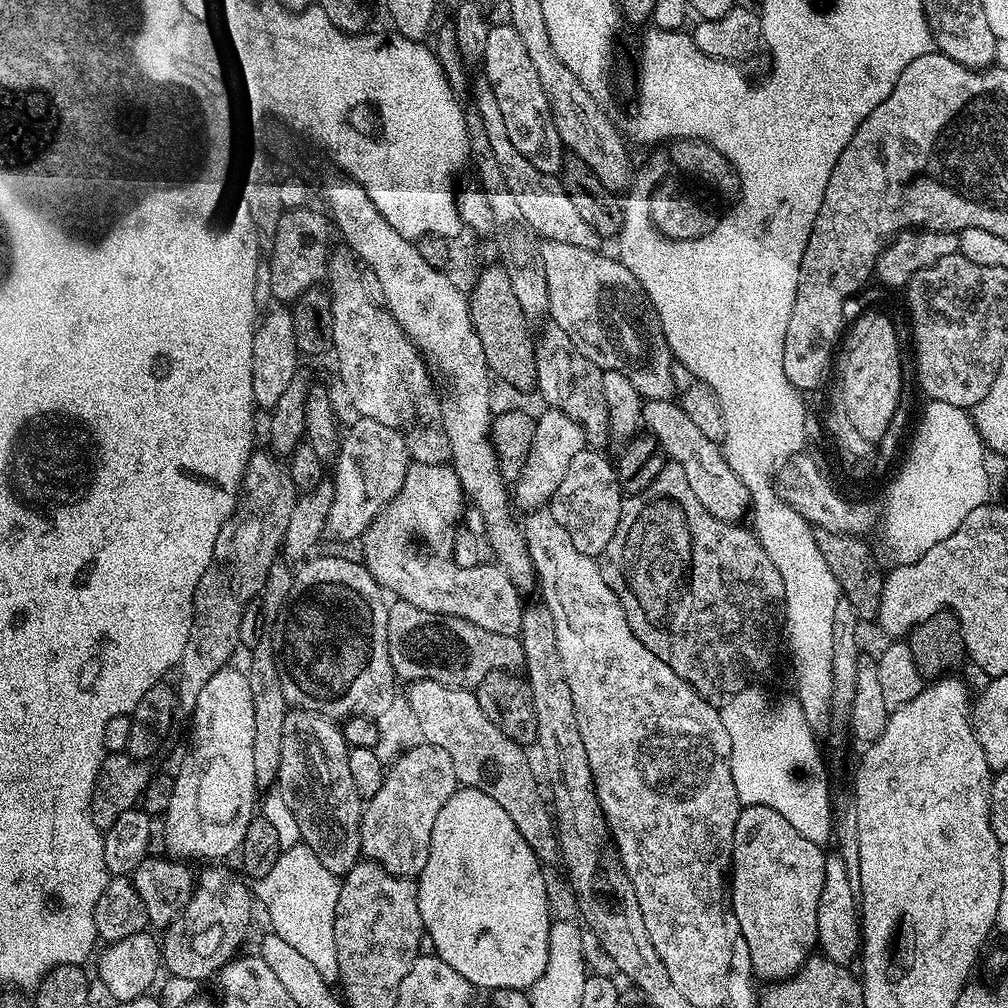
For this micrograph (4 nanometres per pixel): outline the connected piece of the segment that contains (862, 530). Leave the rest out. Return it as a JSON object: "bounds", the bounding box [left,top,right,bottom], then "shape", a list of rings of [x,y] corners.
{"bounds":[774,454,877,537],"shape":[[[797,454],[787,464],[778,469],[774,477],[774,483],[776,492],[782,499],[817,529],[863,537],[875,524],[877,527],[877,509],[875,512],[868,504],[851,504],[846,497],[839,496],[832,489],[831,482],[820,473],[815,458],[808,455]]]}

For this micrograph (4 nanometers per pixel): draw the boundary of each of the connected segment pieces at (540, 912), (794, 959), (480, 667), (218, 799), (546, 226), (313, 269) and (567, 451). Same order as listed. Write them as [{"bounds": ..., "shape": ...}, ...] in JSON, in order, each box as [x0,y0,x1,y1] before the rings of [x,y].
[{"bounds":[416,787,553,990],"shape":[[[457,787],[456,792],[448,799],[446,806],[438,810],[438,818],[434,818],[434,830],[430,834],[430,850],[428,851],[428,861],[426,866],[420,871],[418,883],[416,886],[416,901],[420,917],[424,923],[424,932],[432,939],[431,951],[446,962],[446,966],[454,966],[466,982],[470,982],[478,990],[495,990],[497,988],[519,988],[521,990],[530,990],[538,978],[542,978],[542,970],[546,970],[546,954],[550,954],[550,926],[553,917],[548,916],[548,884],[544,881],[545,869],[542,867],[540,860],[535,856],[534,850],[526,844],[514,826],[513,819],[510,818],[506,811],[494,802],[487,794],[482,794],[482,790],[477,788]]]},{"bounds":[730,804,826,982],"shape":[[[749,804],[741,807],[738,818],[736,819],[736,825],[734,826],[734,842],[732,843],[730,910],[738,918],[741,941],[750,950],[752,971],[759,977],[759,979],[761,976],[761,978],[764,979],[764,982],[787,980],[788,977],[793,976],[794,973],[801,968],[809,956],[813,955],[814,949],[817,947],[816,931],[818,930],[818,898],[822,898],[822,882],[826,878],[825,855],[825,849],[821,847],[821,845],[810,842],[810,838],[802,838],[802,834],[798,834],[798,830],[794,830],[794,826],[790,826],[790,822],[786,822],[786,818],[782,818],[782,814],[778,814],[778,810],[770,810],[770,806],[758,806],[757,804]]]},{"bounds":[388,598,523,689],"shape":[[[399,598],[393,601],[388,604],[388,657],[401,681],[433,680],[451,688],[471,689],[494,670],[523,669],[519,635],[494,634],[494,630],[482,630],[482,626],[457,616],[430,614]]]},{"bounds":[162,666,258,862],"shape":[[[225,666],[217,670],[214,678],[210,678],[210,682],[206,682],[206,686],[202,686],[202,694],[198,694],[196,699],[196,711],[191,713],[192,720],[192,744],[193,748],[184,756],[184,761],[180,764],[180,773],[174,776],[174,794],[170,794],[170,806],[168,811],[162,817],[164,823],[164,844],[168,847],[167,855],[172,858],[179,858],[184,862],[193,862],[192,860],[208,860],[204,862],[220,862],[223,856],[228,856],[239,849],[240,844],[244,841],[246,834],[246,826],[250,826],[250,822],[254,818],[254,809],[258,804],[258,785],[255,780],[253,765],[253,741],[254,741],[254,707],[253,695],[250,694],[249,683],[247,682],[247,671],[240,672],[233,666]]]},{"bounds":[474,78,602,252],"shape":[[[480,78],[476,84],[476,100],[474,106],[482,114],[482,123],[486,126],[486,138],[490,138],[490,146],[494,150],[494,158],[498,158],[498,166],[502,166],[502,174],[506,178],[506,186],[510,194],[514,194],[526,222],[535,230],[541,241],[570,242],[570,246],[582,246],[591,252],[601,247],[602,237],[578,215],[578,210],[570,198],[566,198],[564,187],[553,173],[538,170],[538,166],[530,166],[518,150],[514,150],[514,142],[510,142],[510,134],[506,134],[506,121],[502,118],[502,109],[498,107],[498,98],[494,98],[494,90],[487,78]]]},{"bounds":[270,206,330,302],"shape":[[[312,206],[287,209],[278,225],[270,261],[272,261],[272,292],[280,300],[295,302],[303,292],[317,287],[321,283],[320,278],[322,280],[328,275],[330,220],[323,211],[315,212],[314,209]]]},{"bounds":[514,407,586,514],"shape":[[[545,407],[541,416],[535,417],[536,429],[528,457],[524,460],[522,474],[514,482],[514,504],[521,513],[527,514],[533,510],[540,510],[552,499],[566,468],[573,461],[574,454],[586,448],[584,431],[574,418],[562,414],[557,408]]]}]

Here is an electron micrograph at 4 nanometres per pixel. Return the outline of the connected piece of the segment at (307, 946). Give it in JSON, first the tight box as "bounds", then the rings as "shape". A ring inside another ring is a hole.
{"bounds":[252,842,340,986],"shape":[[[301,842],[283,849],[270,873],[255,881],[252,888],[253,897],[266,908],[271,933],[309,959],[322,975],[322,980],[330,986],[335,985],[340,977],[334,945],[339,881],[339,877],[330,874],[330,870],[321,864],[314,850]]]}

